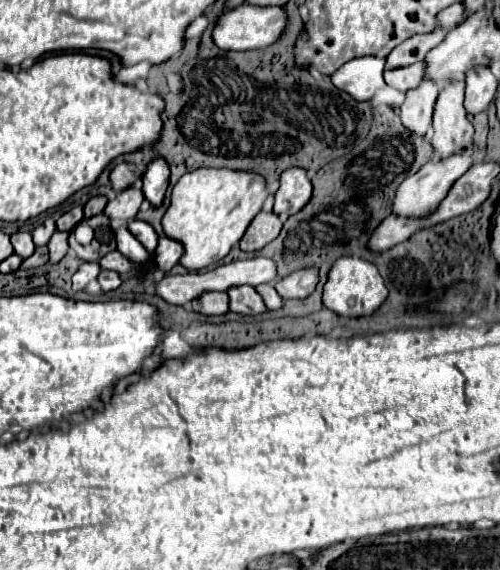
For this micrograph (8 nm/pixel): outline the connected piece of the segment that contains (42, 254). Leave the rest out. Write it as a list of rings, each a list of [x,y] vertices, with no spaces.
[[[40,246],[40,248],[34,250],[34,254],[32,254],[30,258],[26,258],[26,260],[20,264],[20,268],[28,270],[28,268],[42,266],[42,264],[46,264],[46,262],[48,262],[48,258],[46,258],[46,246]]]

